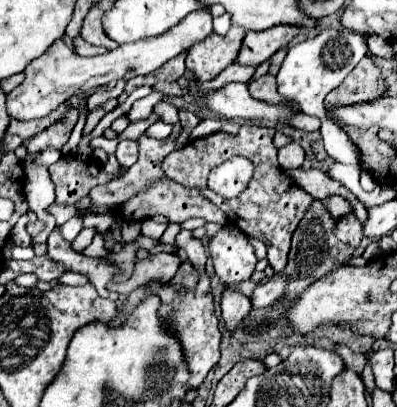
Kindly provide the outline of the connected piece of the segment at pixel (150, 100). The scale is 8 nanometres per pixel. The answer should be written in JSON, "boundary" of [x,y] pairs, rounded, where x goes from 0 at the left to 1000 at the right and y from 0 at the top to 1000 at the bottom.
{"boundary":[[[383,226],[373,236],[340,248],[322,275],[325,295],[343,300],[370,290],[383,278],[390,256],[413,241],[406,226]]]}

